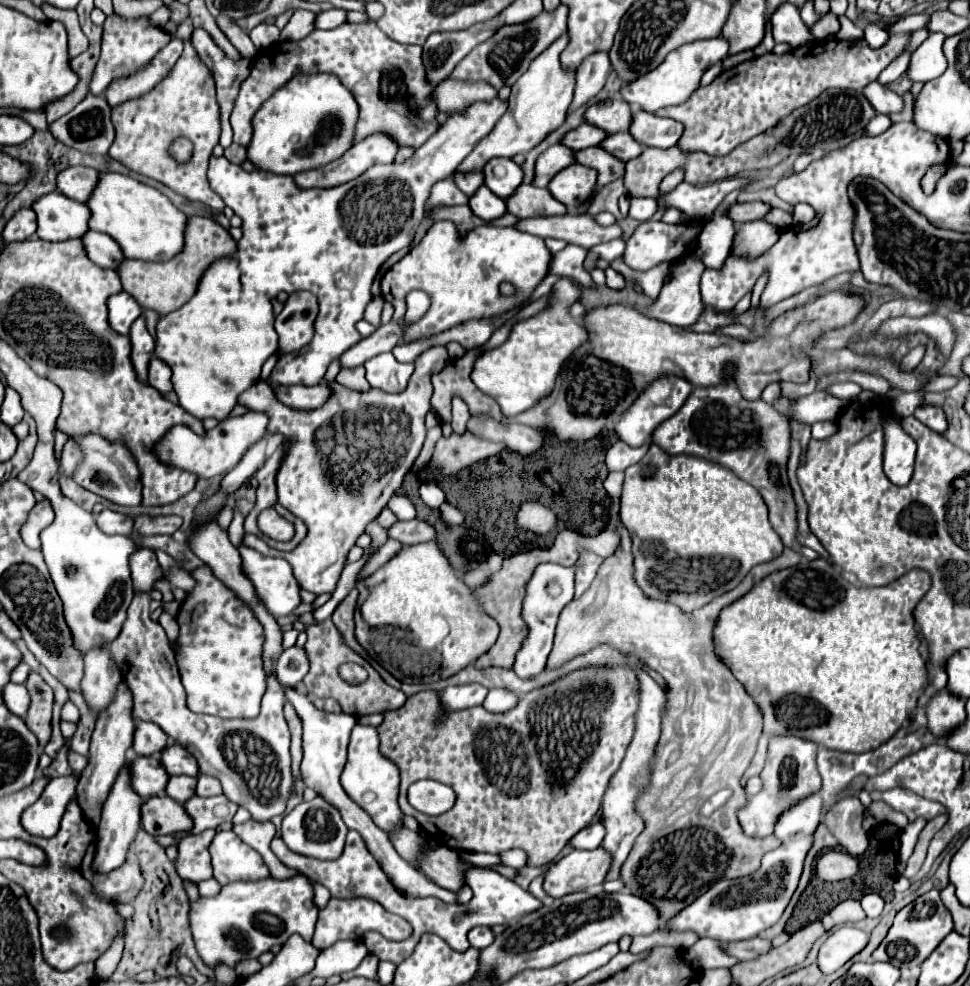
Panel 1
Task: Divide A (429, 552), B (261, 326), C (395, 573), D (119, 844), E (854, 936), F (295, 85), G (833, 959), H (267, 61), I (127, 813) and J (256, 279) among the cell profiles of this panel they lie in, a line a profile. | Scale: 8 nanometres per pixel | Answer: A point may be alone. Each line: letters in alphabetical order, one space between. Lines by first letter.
A C
B
D I
E G
F
H
J

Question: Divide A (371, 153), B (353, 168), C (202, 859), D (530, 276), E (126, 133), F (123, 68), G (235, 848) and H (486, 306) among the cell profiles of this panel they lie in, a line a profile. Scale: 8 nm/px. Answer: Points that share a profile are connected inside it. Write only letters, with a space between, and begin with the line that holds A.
A B
C
D H
E
F
G

